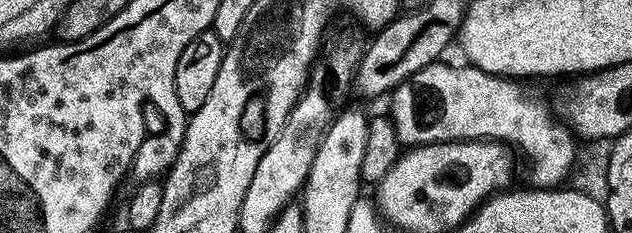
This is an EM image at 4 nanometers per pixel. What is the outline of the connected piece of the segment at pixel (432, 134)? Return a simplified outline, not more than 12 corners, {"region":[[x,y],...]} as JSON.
{"region":[[436,62],[390,93],[400,145],[497,140],[530,183],[576,167],[568,125],[518,79]]}

